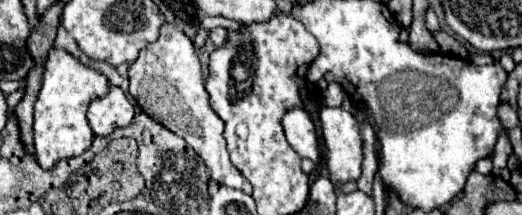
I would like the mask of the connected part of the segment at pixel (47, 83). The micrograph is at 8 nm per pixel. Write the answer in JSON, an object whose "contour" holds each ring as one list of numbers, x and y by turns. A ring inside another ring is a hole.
{"contour":[[52,49,46,61,42,89,34,105,34,149,42,169,52,169,62,157,82,155,94,139,94,131,88,125,86,111,96,97,108,93,108,79,104,73,82,65,74,55,64,49]]}

